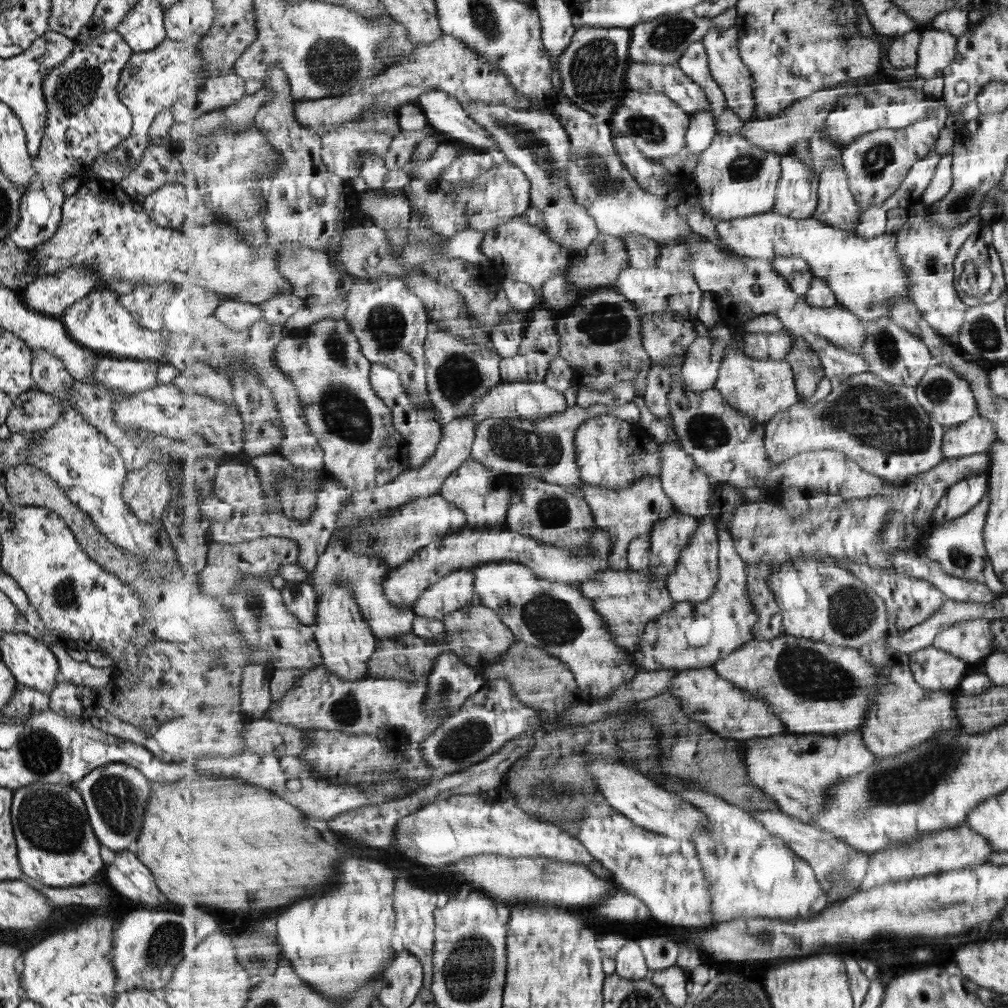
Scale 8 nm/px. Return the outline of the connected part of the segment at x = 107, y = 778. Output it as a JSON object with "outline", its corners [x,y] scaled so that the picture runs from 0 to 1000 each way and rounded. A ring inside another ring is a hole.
{"outline":[[[118,756],[101,758],[84,767],[73,780],[81,792],[96,835],[112,845],[132,843],[140,819],[141,806],[149,789],[148,782],[151,781],[140,766]]]}

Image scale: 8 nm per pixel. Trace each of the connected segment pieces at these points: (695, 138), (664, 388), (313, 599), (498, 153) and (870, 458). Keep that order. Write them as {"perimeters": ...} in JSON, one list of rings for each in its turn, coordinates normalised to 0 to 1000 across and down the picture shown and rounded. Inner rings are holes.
{"perimeters":[[[[704,105],[695,107],[689,113],[686,113],[686,122],[681,134],[681,145],[686,156],[692,156],[701,149],[709,137],[711,123]]],[[[653,361],[647,364],[643,385],[638,393],[646,410],[657,418],[666,419],[667,411],[663,396],[667,384],[667,363]]],[[[285,576],[280,585],[285,603],[301,618],[313,619],[316,589],[311,579],[303,576]]],[[[427,89],[421,91],[414,102],[424,114],[426,123],[441,132],[445,140],[475,147],[478,151],[485,152],[493,164],[507,161],[486,133],[466,116],[461,103],[452,95],[441,90]]],[[[855,369],[837,377],[826,384],[825,390],[811,402],[803,403],[801,397],[793,396],[787,405],[769,413],[759,421],[759,444],[768,459],[777,459],[795,448],[834,447],[850,455],[854,464],[868,470],[880,478],[898,478],[909,471],[917,470],[938,454],[936,452],[936,434],[938,425],[930,421],[916,406],[909,390],[909,384],[889,382],[878,379],[866,371]]]]}

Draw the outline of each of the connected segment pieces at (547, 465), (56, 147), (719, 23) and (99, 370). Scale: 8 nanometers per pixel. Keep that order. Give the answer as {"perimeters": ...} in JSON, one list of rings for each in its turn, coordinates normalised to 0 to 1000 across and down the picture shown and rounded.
{"perimeters":[[[[628,398],[613,404],[590,401],[586,406],[578,406],[571,402],[563,405],[562,409],[545,412],[543,416],[533,418],[484,415],[473,422],[471,437],[467,442],[467,453],[494,471],[507,473],[527,471],[537,477],[553,480],[571,488],[572,483],[579,480],[574,462],[572,462],[570,446],[572,425],[581,418],[591,416],[596,412],[616,415],[624,421],[631,421],[635,418],[635,407]]],[[[116,31],[91,33],[86,44],[75,42],[63,63],[43,76],[43,99],[48,110],[37,154],[30,161],[36,174],[18,198],[19,219],[8,232],[17,246],[31,249],[45,240],[61,218],[63,180],[77,175],[96,155],[128,135],[130,114],[117,100],[115,85],[130,53]]],[[[731,8],[722,9],[709,18],[695,18],[688,10],[678,11],[672,14],[658,15],[650,20],[643,20],[632,24],[627,28],[626,44],[624,52],[629,63],[643,63],[654,64],[672,64],[678,53],[696,38],[707,27],[722,29],[729,26],[733,11]]],[[[108,353],[97,358],[93,376],[98,383],[134,391],[155,382],[158,361],[154,358],[122,356]]]]}

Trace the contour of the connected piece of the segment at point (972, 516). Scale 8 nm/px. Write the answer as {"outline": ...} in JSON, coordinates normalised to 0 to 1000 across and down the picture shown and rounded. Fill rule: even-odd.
{"outline":[[[980,489],[968,503],[951,515],[939,517],[938,520],[928,520],[919,532],[920,536],[914,537],[918,538],[919,551],[933,558],[942,570],[957,575],[977,577],[975,565],[978,563],[977,553],[980,553],[980,550],[977,544],[976,526],[982,511],[982,502],[984,502],[984,494]]]}

